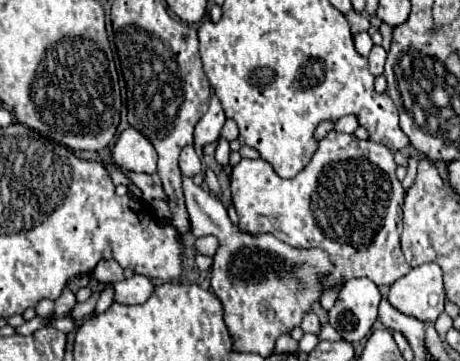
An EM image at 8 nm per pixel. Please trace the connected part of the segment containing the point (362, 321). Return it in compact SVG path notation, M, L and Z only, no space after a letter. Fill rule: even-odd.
M347 280L335 306L329 310L329 324L343 336L343 340L359 342L371 332L377 320L379 302L381 292L371 280Z

